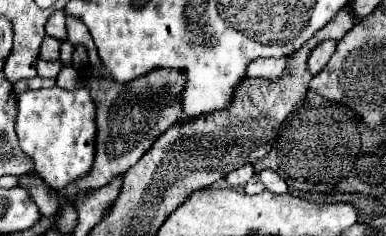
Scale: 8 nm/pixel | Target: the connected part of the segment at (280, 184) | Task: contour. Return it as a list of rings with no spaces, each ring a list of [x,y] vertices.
[[[263,170],[263,172],[259,172],[257,176],[259,176],[259,180],[263,182],[263,186],[265,186],[269,192],[273,192],[273,194],[285,194],[285,192],[287,192],[285,180],[283,180],[281,176],[277,176],[273,170]]]

